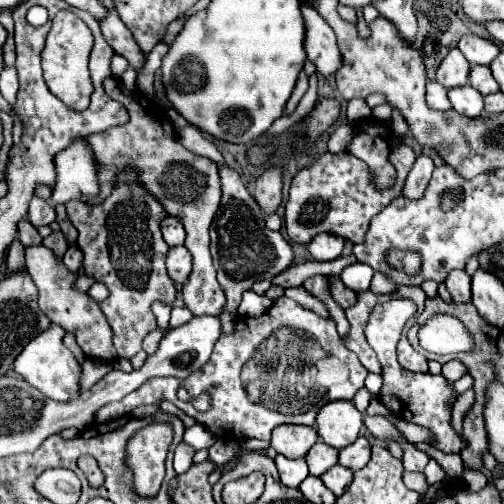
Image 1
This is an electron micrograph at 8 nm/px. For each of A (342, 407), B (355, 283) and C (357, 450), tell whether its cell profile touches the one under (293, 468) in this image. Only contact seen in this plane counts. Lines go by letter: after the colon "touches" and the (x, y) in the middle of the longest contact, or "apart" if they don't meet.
A: apart
B: apart
C: apart

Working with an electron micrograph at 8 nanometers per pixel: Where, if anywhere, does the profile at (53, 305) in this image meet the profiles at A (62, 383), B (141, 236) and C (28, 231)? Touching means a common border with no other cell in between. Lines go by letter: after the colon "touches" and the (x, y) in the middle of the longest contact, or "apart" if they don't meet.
A: touches (60, 325)
B: touches (111, 328)
C: touches (33, 245)

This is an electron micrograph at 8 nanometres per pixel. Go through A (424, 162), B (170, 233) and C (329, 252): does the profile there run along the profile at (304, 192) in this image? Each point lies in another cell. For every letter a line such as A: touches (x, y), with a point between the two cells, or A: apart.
A: touches (406, 176)
B: apart
C: touches (329, 233)

